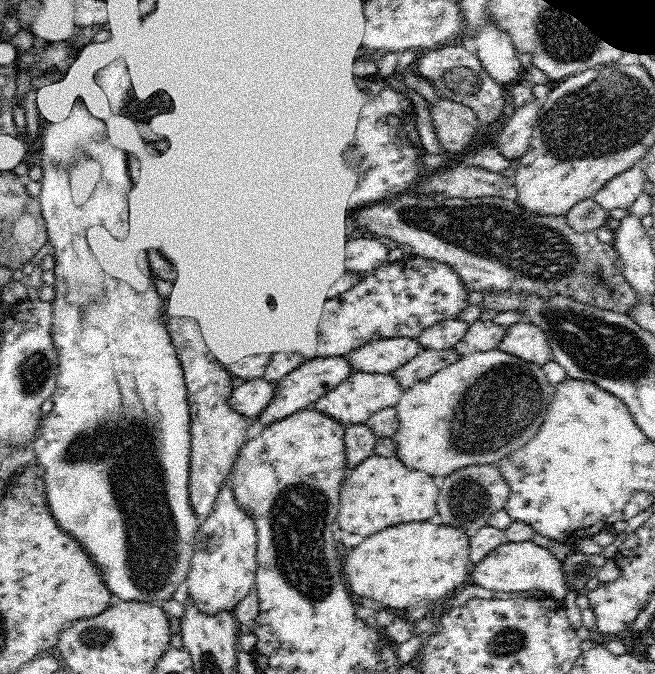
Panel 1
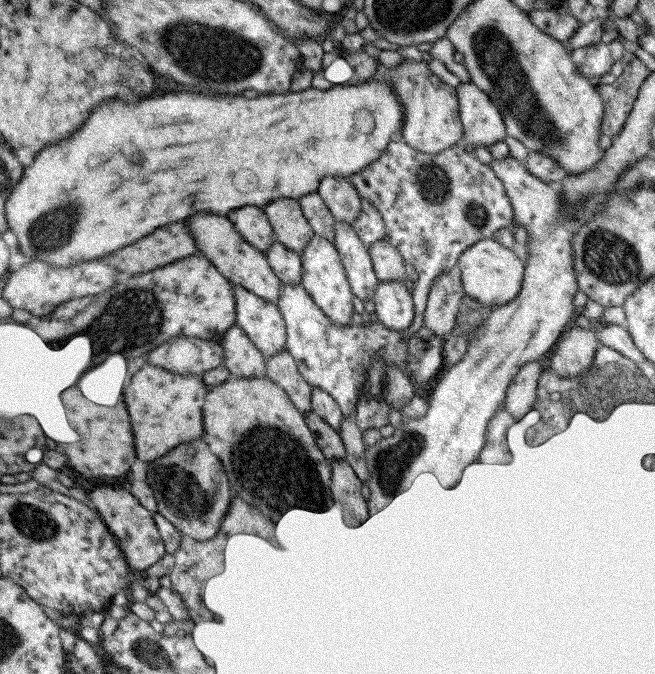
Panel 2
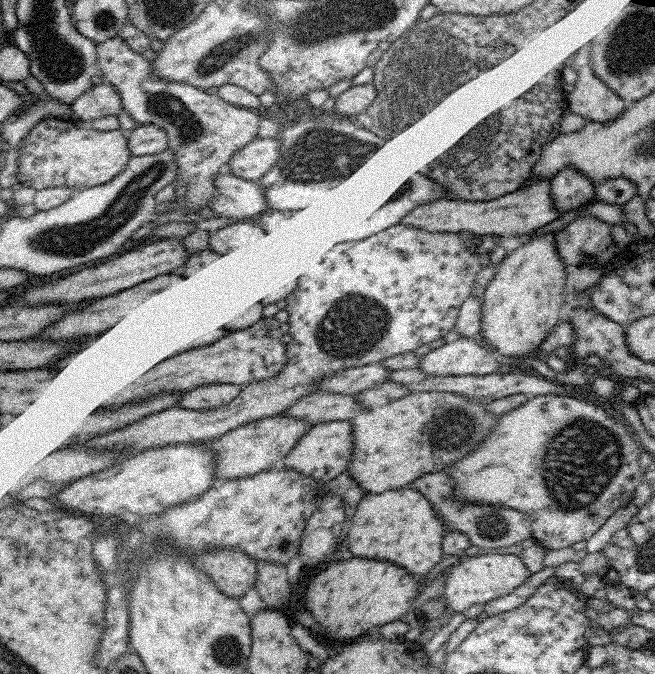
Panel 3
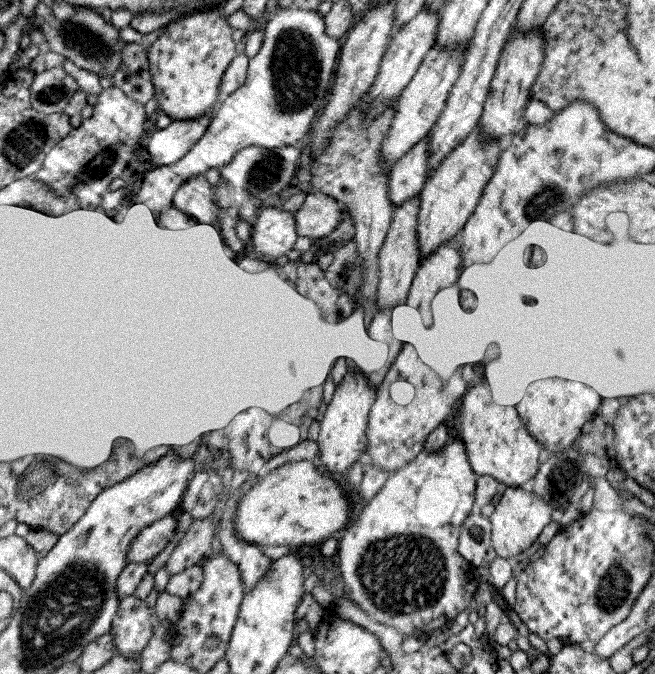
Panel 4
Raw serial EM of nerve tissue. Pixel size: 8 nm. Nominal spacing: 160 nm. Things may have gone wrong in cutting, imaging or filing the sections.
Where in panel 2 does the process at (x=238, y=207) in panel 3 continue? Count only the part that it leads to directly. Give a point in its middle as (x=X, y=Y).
(x=445, y=296)

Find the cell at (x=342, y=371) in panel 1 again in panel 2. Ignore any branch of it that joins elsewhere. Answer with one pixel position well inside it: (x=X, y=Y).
(x=245, y=264)

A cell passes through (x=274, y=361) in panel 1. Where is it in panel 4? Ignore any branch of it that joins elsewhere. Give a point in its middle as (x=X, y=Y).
(x=407, y=174)

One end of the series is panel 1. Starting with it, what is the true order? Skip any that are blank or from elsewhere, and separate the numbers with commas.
1, 2, 3, 4

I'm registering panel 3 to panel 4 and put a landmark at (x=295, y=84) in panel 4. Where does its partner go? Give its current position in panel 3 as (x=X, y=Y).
(x=57, y=245)

